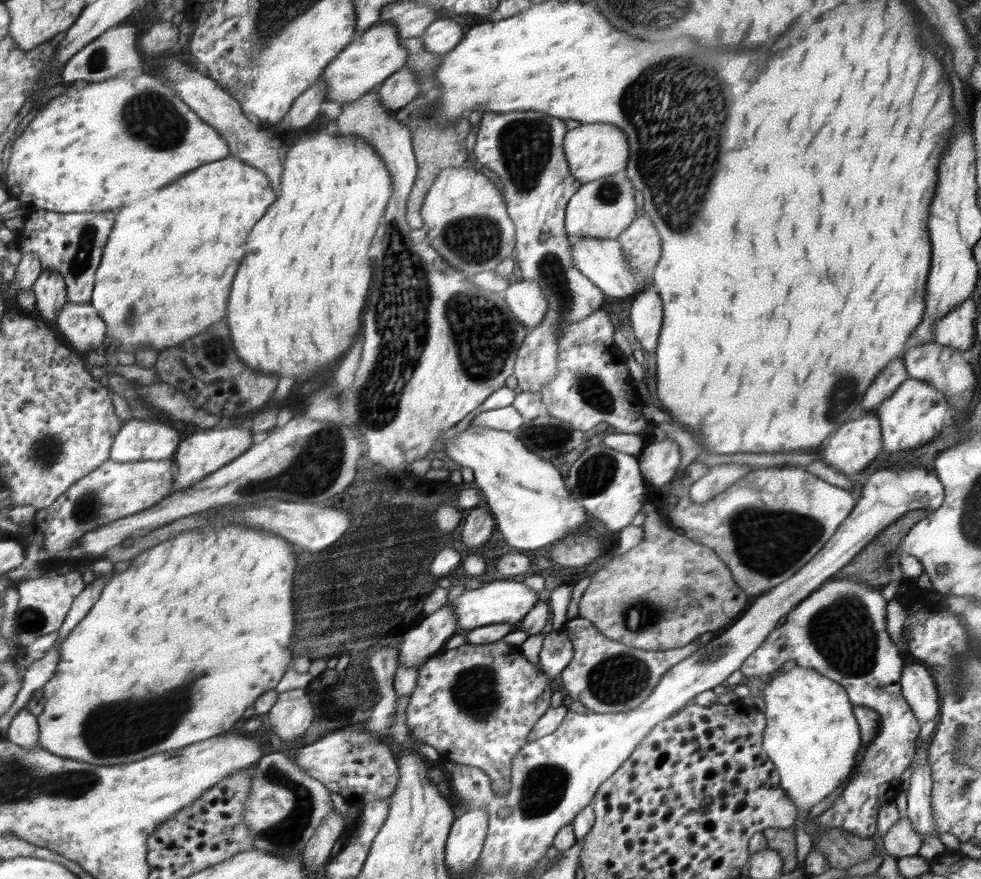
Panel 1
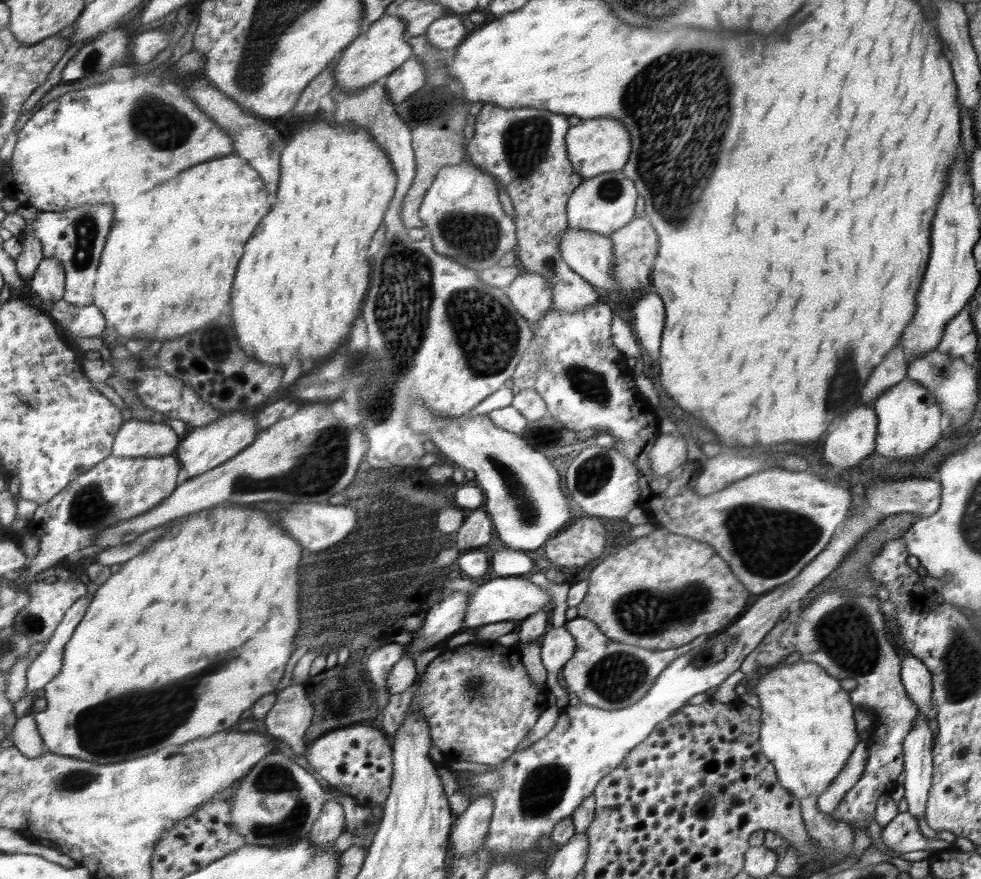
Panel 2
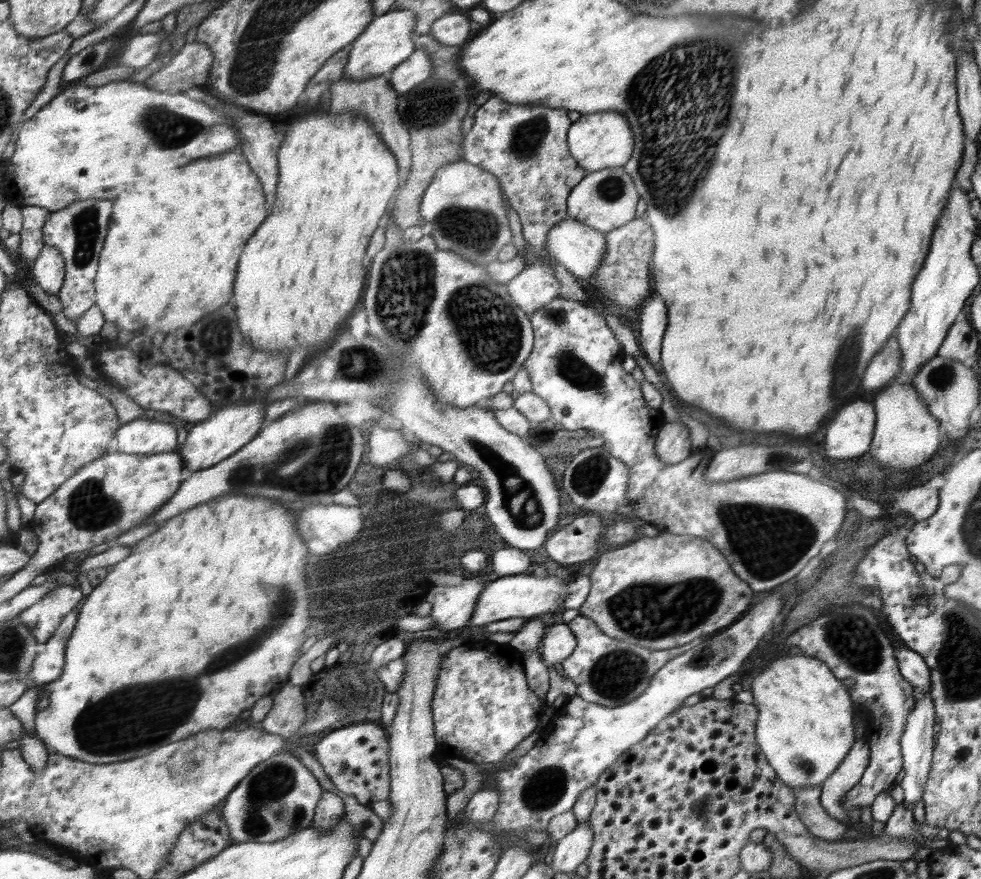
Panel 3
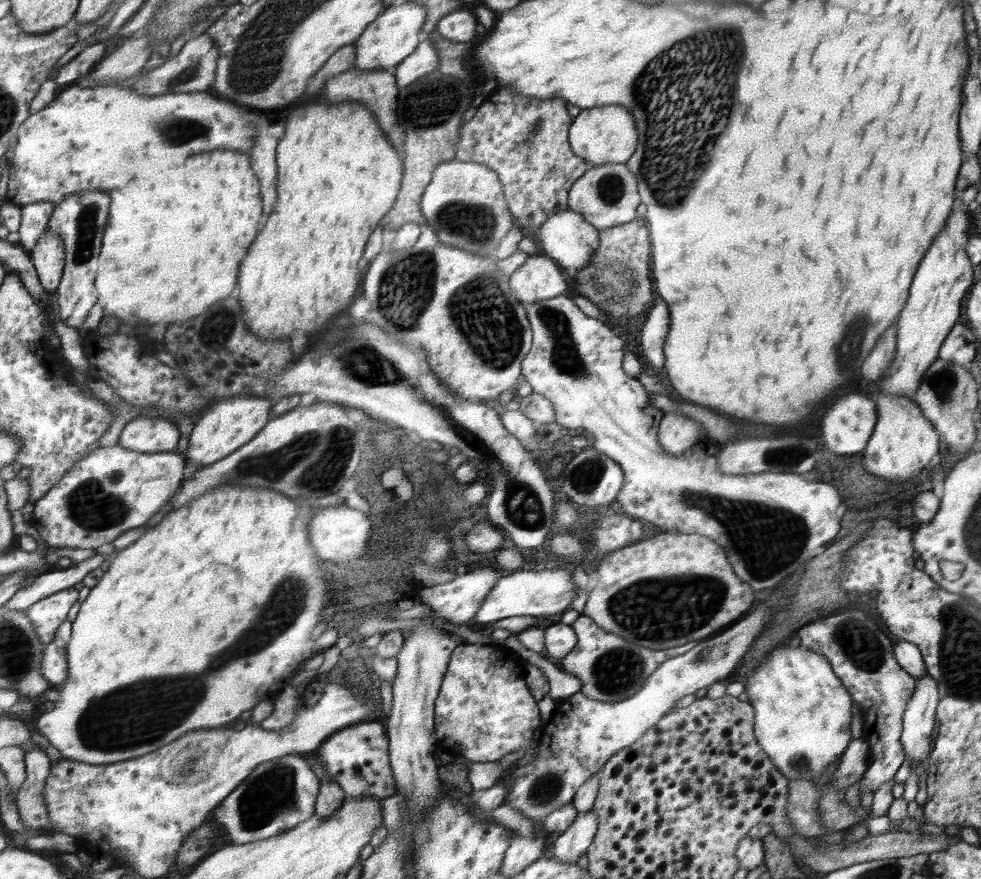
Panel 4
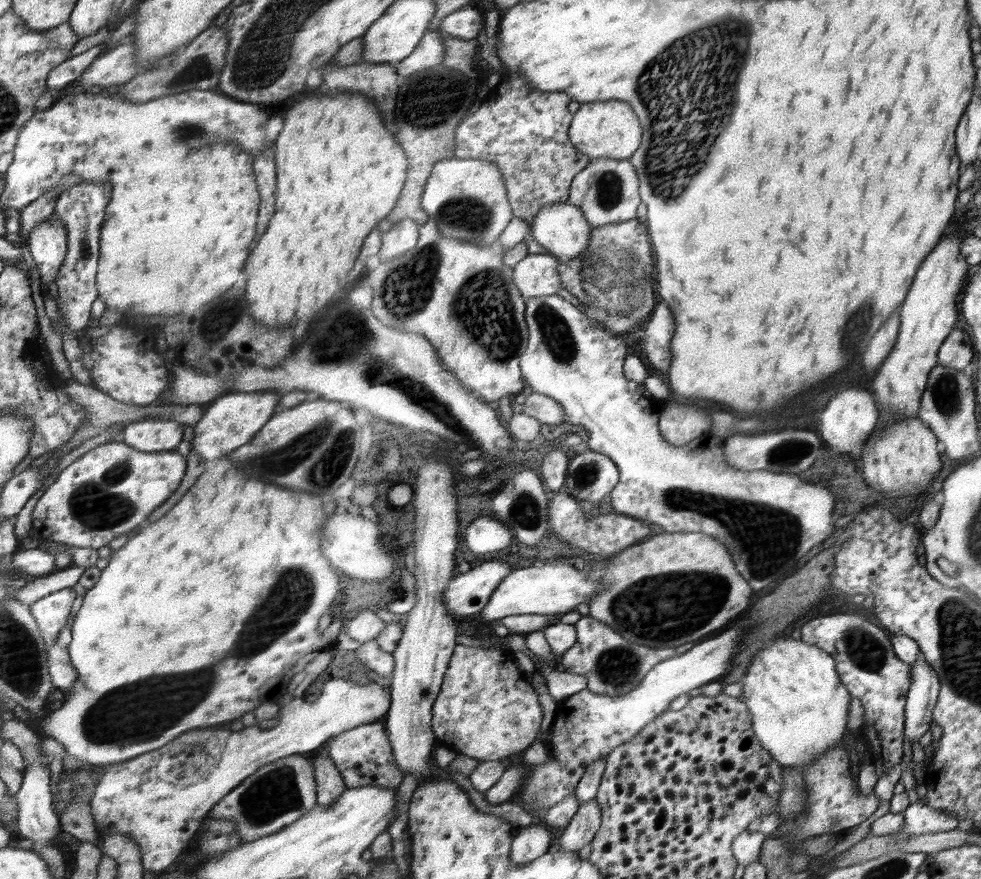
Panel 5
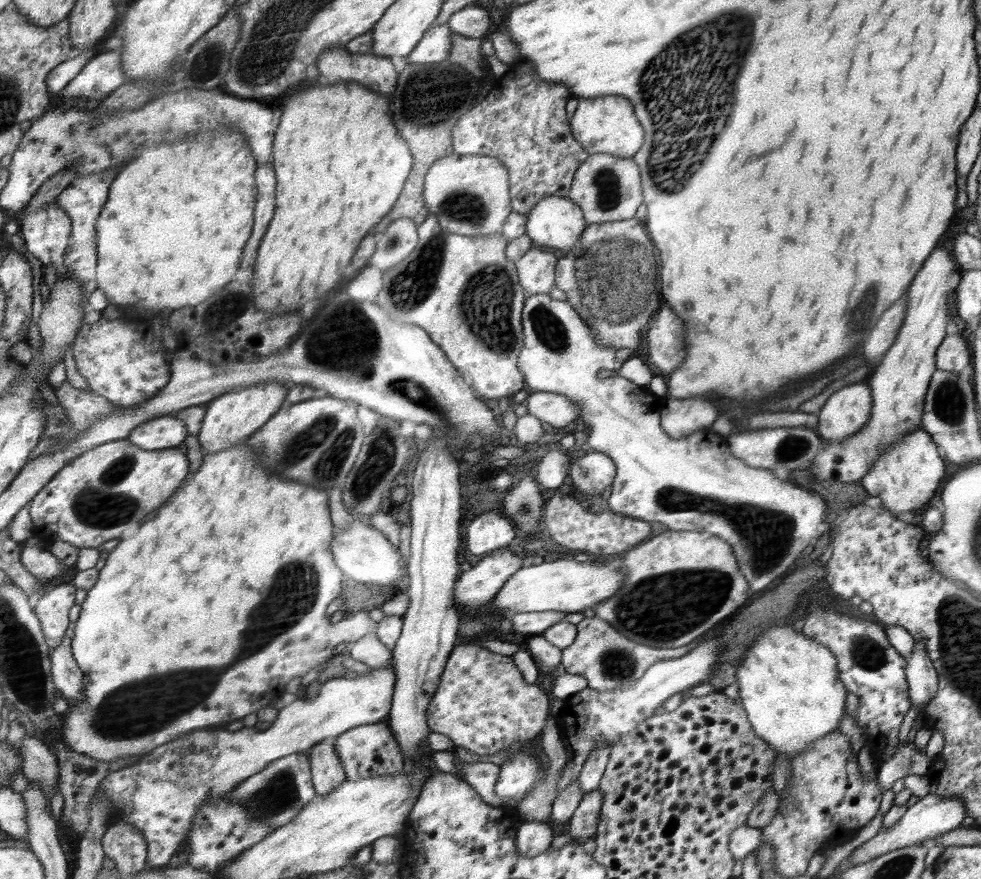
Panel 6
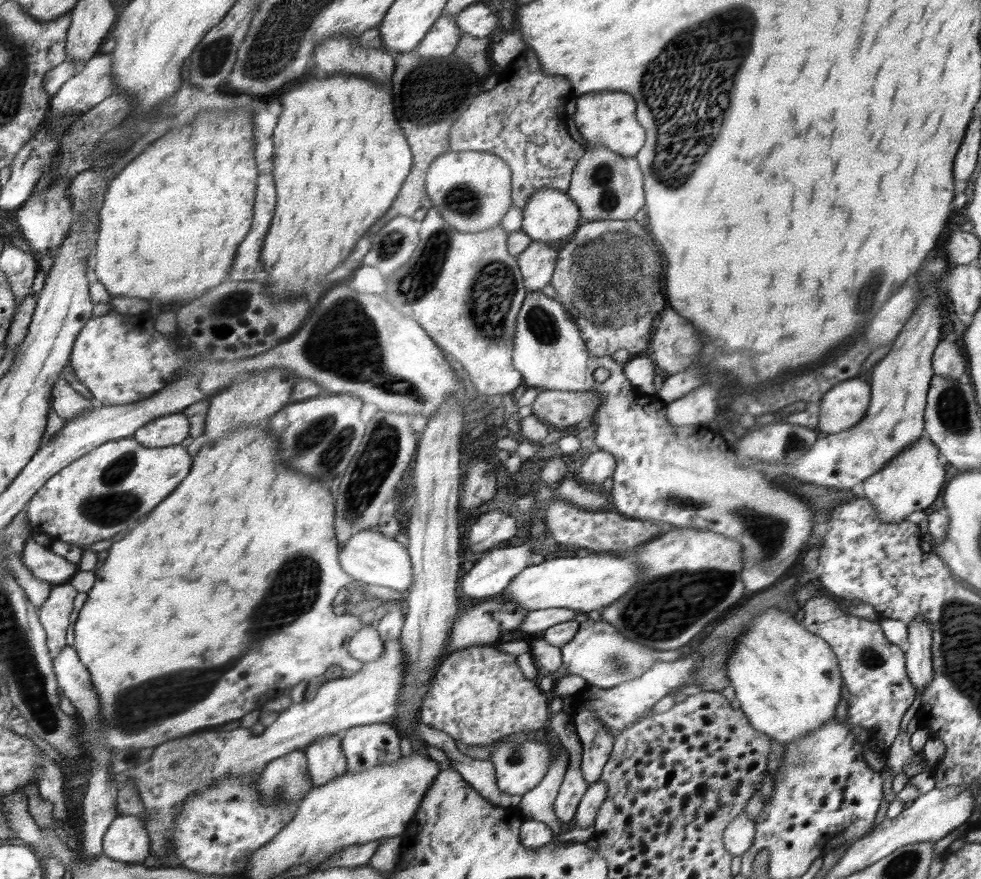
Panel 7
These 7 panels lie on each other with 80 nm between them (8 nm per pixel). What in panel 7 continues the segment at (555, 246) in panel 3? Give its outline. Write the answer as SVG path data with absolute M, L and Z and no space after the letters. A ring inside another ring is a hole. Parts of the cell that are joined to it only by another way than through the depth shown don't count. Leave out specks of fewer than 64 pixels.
M554 188L536 191L522 210L522 230L540 242L568 242L582 224L579 206L567 193Z

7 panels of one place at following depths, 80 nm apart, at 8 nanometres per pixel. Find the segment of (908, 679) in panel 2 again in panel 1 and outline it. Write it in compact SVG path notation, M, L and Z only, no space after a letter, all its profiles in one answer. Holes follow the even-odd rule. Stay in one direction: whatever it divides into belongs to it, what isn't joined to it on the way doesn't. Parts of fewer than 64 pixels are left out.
M910 663L904 666L901 673L901 690L919 723L928 722L939 713L936 684L929 670L923 665Z

